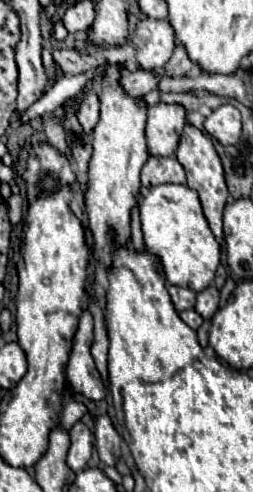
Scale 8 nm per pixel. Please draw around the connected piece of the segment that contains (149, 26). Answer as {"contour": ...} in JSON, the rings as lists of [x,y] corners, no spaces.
{"contour":[[[149,17],[141,19],[131,43],[137,51],[139,65],[143,69],[159,71],[169,61],[175,49],[173,27],[167,21],[157,21]]]}

